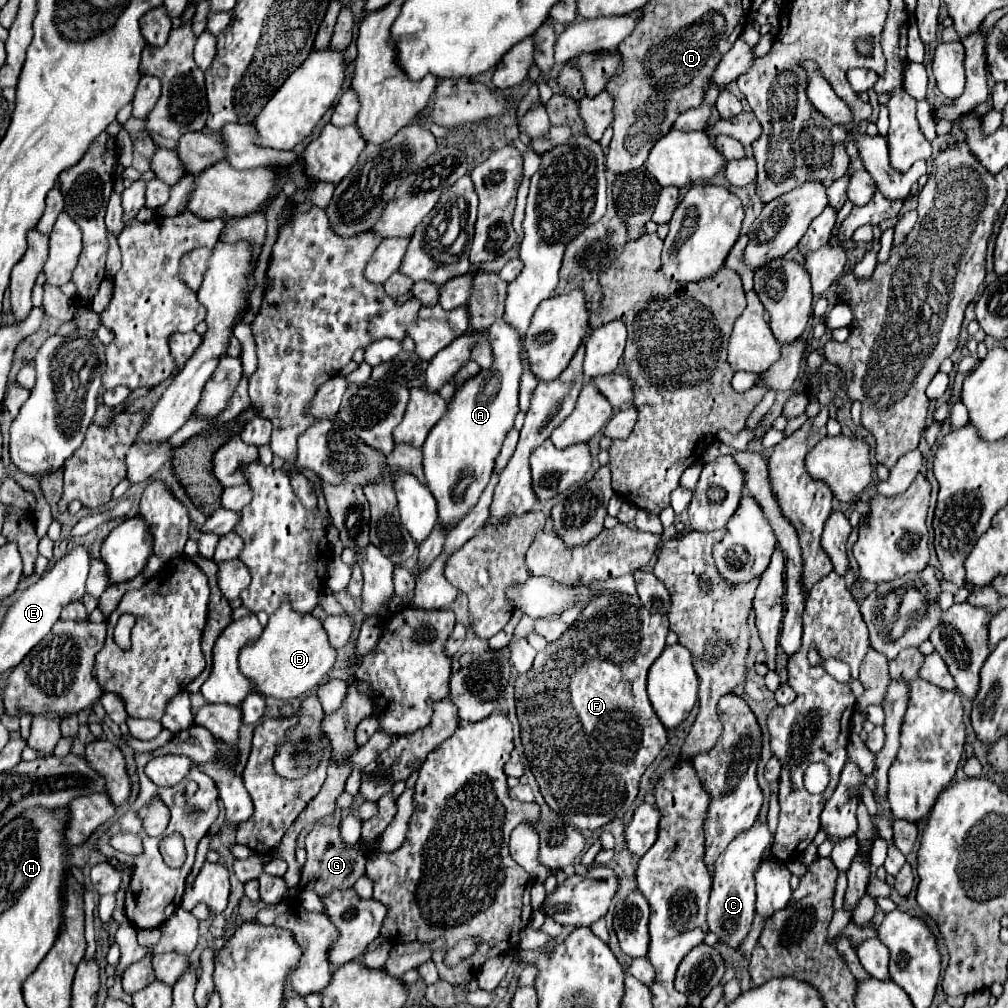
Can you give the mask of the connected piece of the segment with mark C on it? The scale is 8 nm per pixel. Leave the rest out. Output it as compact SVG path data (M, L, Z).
M754 825L750 831L744 831L734 839L722 855L716 859L714 867L714 887L708 903L708 929L718 935L720 943L726 943L732 949L740 949L750 927L754 921L754 901L756 901L756 887L754 887L754 871L758 867L758 861L762 861L762 855L766 847L770 845L772 835L768 831L768 825Z

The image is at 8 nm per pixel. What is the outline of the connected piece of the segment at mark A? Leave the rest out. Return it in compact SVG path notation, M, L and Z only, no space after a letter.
M498 319L488 327L492 345L492 367L482 369L456 389L448 401L448 413L432 427L424 451L426 485L438 501L438 521L456 527L456 523L478 503L490 481L494 459L502 447L506 433L514 427L518 413L518 385L522 377L520 333L506 319Z

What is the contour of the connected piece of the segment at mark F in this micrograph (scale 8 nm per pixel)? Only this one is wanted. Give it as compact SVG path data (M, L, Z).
M612 593L598 595L584 607L584 611L580 613L578 625L576 627L568 627L568 631L562 633L560 639L550 641L546 645L546 649L536 655L530 671L516 679L516 685L514 685L516 715L518 715L518 721L520 721L520 737L522 737L526 759L530 761L530 771L536 777L536 783L538 783L540 793L542 793L544 801L548 803L548 807L552 811L556 811L564 821L568 821L570 825L574 825L574 827L578 827L582 831L584 829L594 831L594 829L606 825L612 819L624 817L624 813L630 809L630 805L634 803L634 799L638 795L638 783L640 783L642 773L654 761L654 757L662 751L662 747L668 743L666 729L664 729L662 721L658 719L658 715L654 713L654 709L652 709L652 705L648 701L648 695L646 695L646 675L648 675L650 665L664 651L666 633L668 633L668 617L666 615L654 615L654 613L646 611L642 607L638 595L626 595L626 593L622 593L620 597L616 597Z

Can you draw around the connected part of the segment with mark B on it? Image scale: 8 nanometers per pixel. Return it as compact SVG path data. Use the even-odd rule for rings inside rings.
M280 607L274 615L270 615L262 635L242 647L238 661L240 673L250 679L256 693L274 699L294 699L320 685L336 661L336 651L330 647L320 619L296 613L292 607Z

